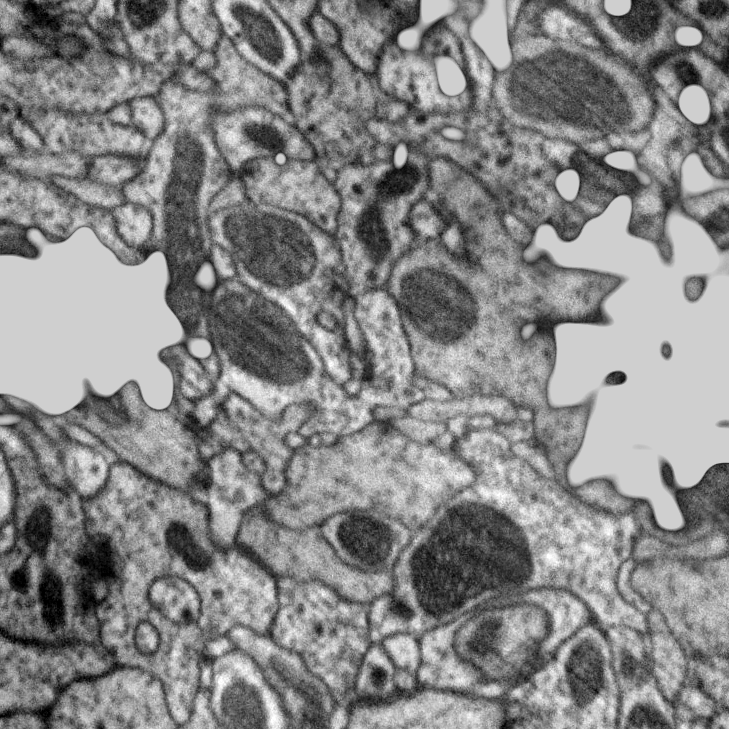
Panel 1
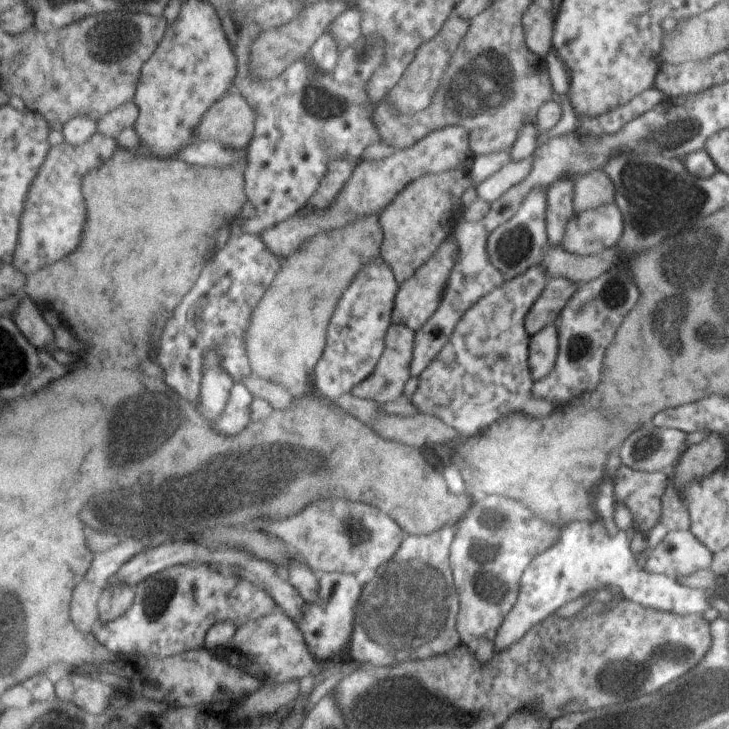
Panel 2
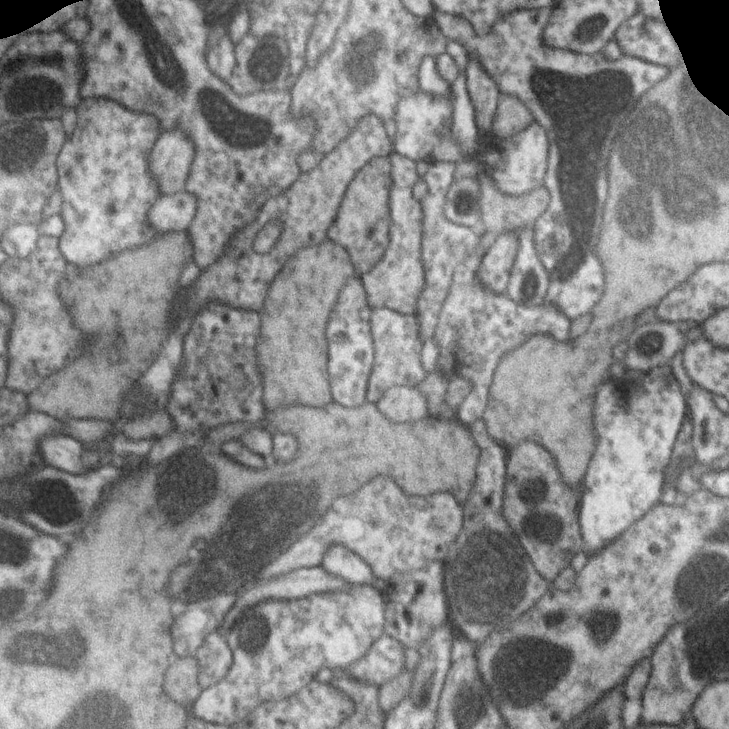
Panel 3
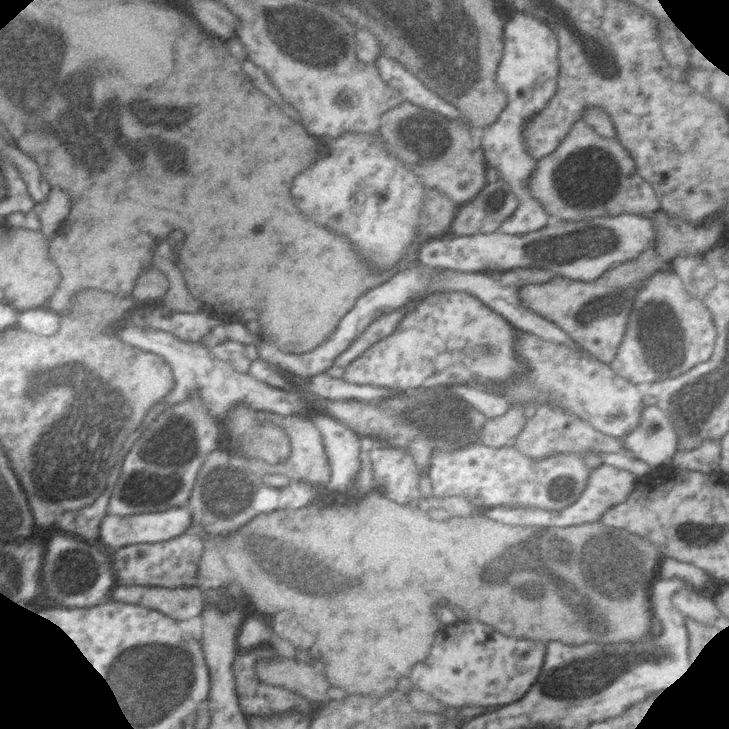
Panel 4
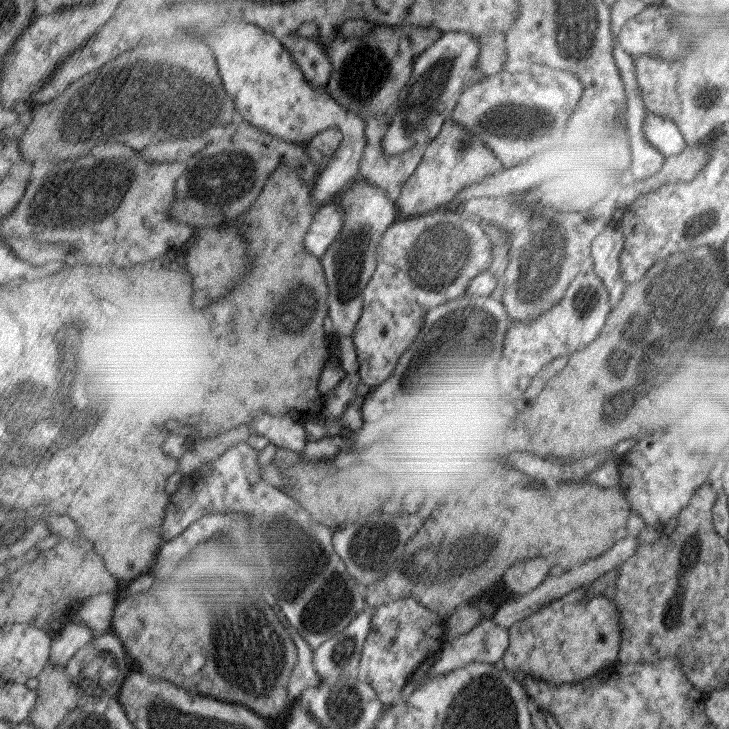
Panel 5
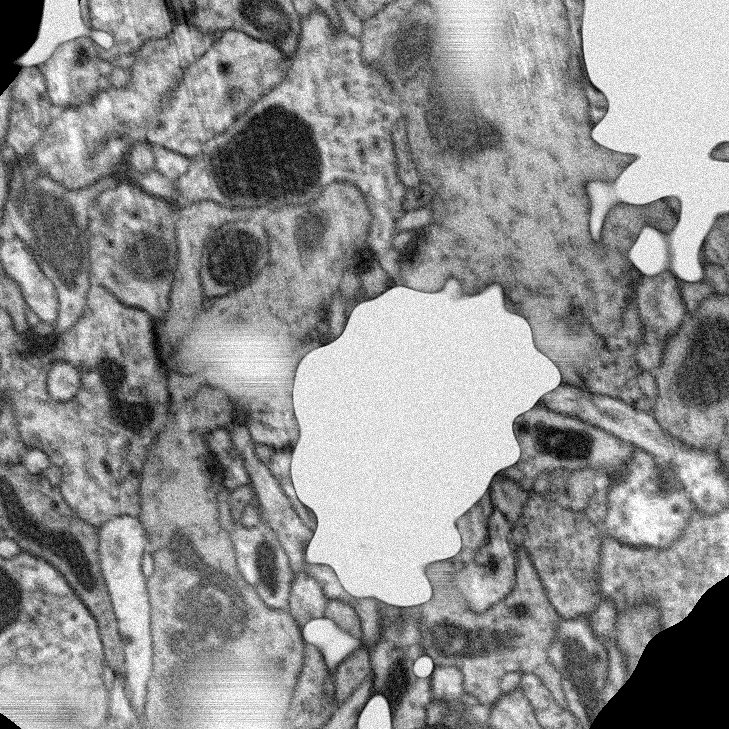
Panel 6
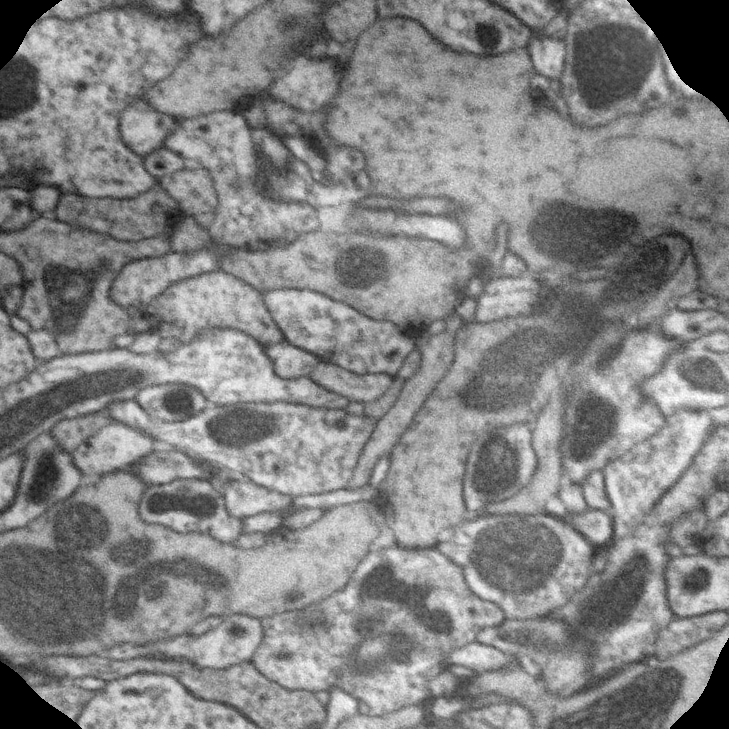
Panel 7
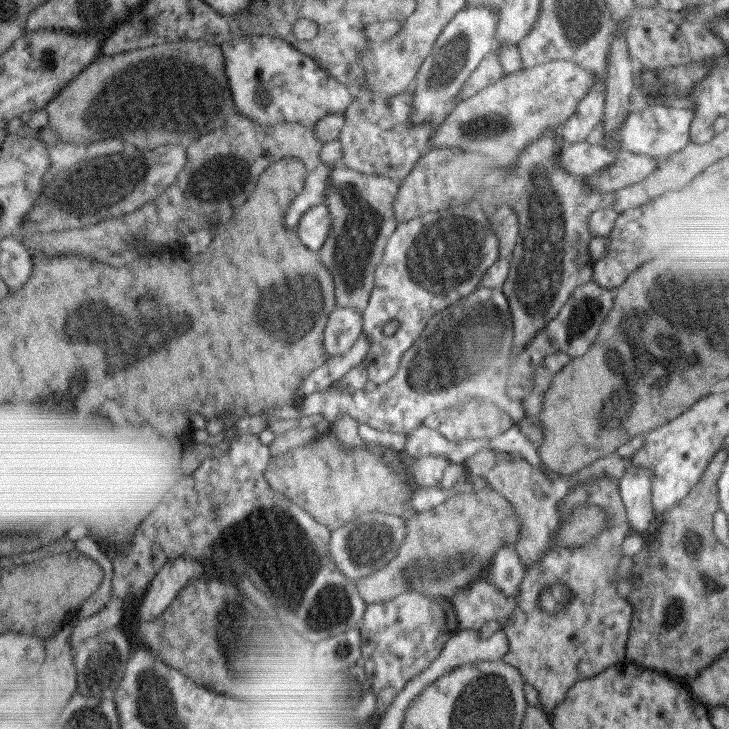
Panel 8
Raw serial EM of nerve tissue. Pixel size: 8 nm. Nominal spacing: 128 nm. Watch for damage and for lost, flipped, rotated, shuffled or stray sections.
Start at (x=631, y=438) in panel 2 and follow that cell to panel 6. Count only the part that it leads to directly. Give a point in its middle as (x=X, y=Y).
(x=121, y=544)

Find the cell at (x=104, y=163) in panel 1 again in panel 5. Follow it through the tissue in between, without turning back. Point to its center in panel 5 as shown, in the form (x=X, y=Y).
(x=515, y=180)

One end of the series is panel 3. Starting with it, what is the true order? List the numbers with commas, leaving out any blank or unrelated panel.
3, 2, 7, 6, 1, 8, 5, 4

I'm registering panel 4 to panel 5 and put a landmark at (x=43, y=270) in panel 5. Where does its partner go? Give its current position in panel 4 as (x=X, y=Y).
(x=234, y=56)

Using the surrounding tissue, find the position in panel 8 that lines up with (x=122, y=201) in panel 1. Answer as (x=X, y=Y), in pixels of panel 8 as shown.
(x=606, y=201)

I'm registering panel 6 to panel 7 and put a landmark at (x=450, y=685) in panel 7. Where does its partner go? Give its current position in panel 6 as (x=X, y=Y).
(x=33, y=349)

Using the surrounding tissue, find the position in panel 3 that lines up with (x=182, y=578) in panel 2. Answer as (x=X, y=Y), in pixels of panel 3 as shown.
(x=267, y=628)

